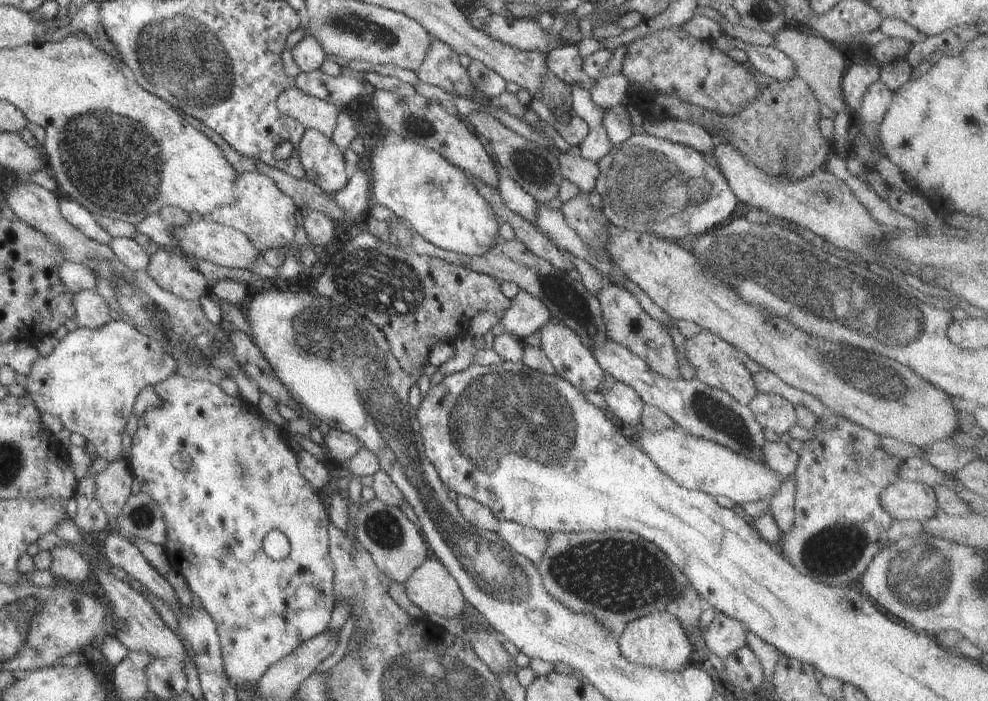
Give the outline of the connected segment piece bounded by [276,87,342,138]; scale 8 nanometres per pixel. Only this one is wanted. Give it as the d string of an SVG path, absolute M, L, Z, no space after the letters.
M298 87L282 92L276 104L281 113L300 121L305 128L318 129L330 138L338 113L342 111L335 104L309 95Z

